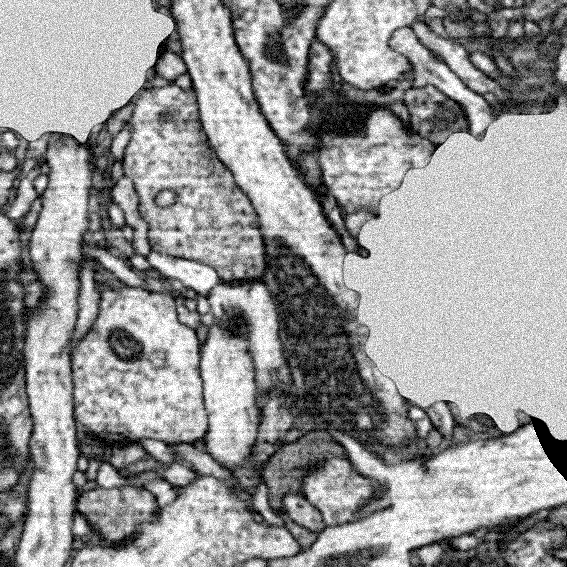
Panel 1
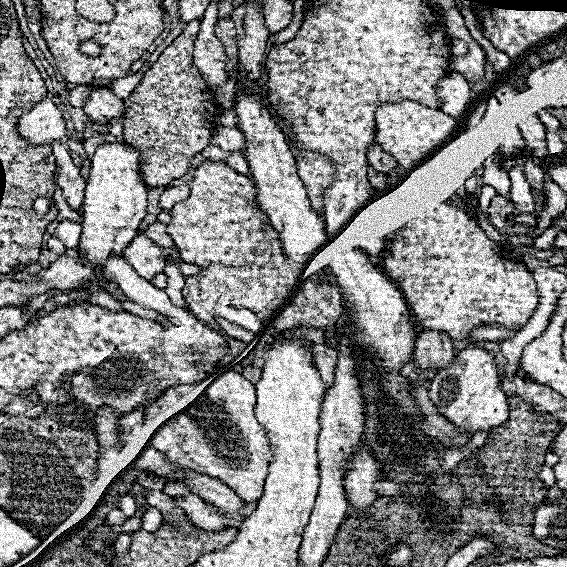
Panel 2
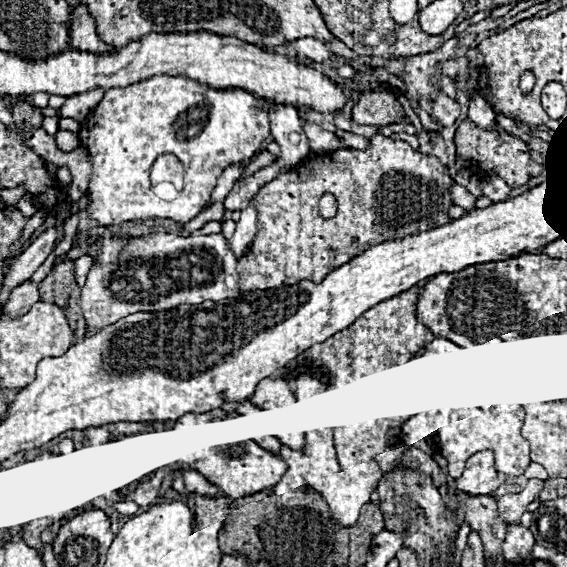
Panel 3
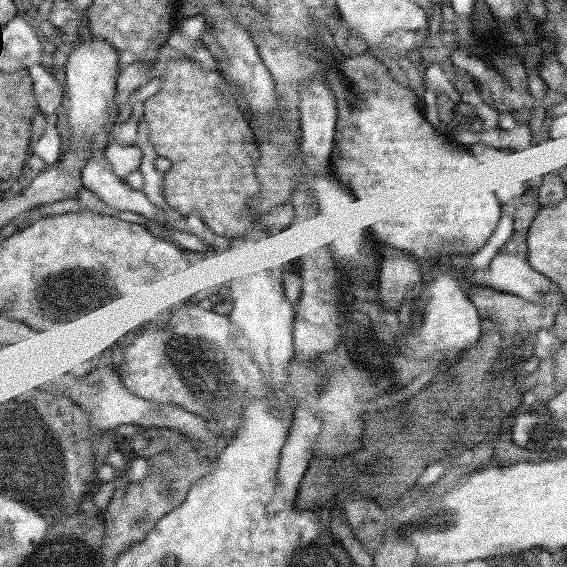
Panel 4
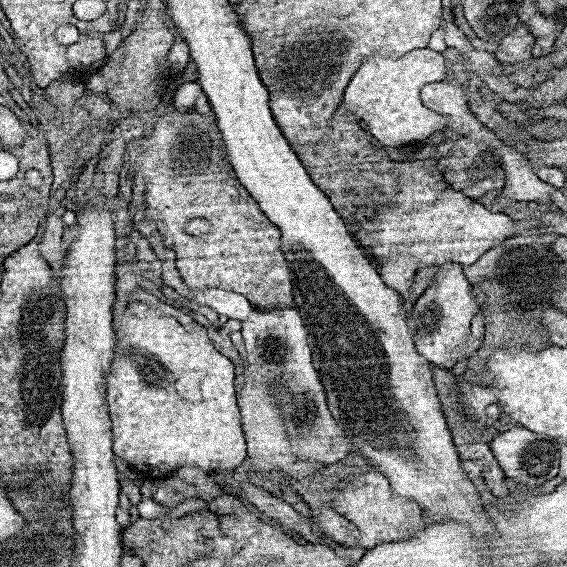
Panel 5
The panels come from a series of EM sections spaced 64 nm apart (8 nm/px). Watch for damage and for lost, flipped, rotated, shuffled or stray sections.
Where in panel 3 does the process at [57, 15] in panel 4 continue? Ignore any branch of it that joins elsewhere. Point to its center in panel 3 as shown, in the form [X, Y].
[446, 111]

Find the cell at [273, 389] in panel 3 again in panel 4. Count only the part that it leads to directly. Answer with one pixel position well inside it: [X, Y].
[400, 280]

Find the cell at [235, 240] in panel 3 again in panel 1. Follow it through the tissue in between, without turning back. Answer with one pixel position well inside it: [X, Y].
[203, 279]

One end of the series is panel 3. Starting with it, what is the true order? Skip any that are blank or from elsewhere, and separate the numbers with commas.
3, 5, 1, 2, 4

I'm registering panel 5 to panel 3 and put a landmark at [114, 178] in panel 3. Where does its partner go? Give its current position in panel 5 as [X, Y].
[198, 440]

